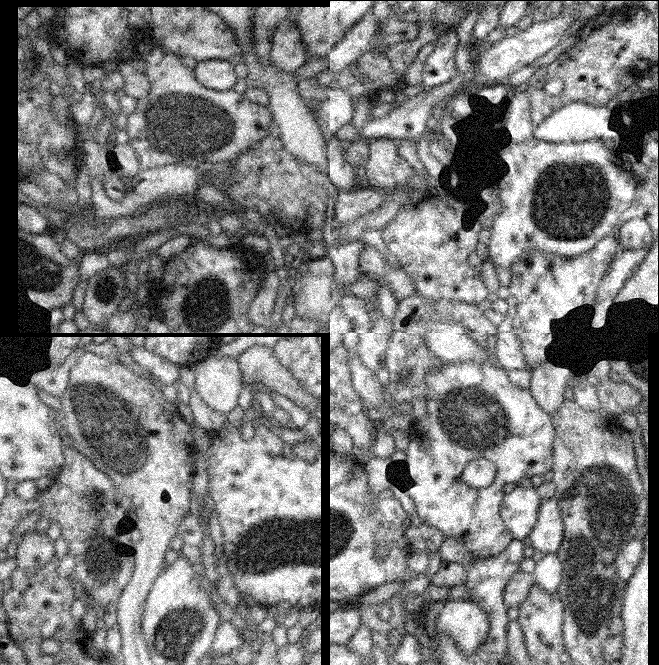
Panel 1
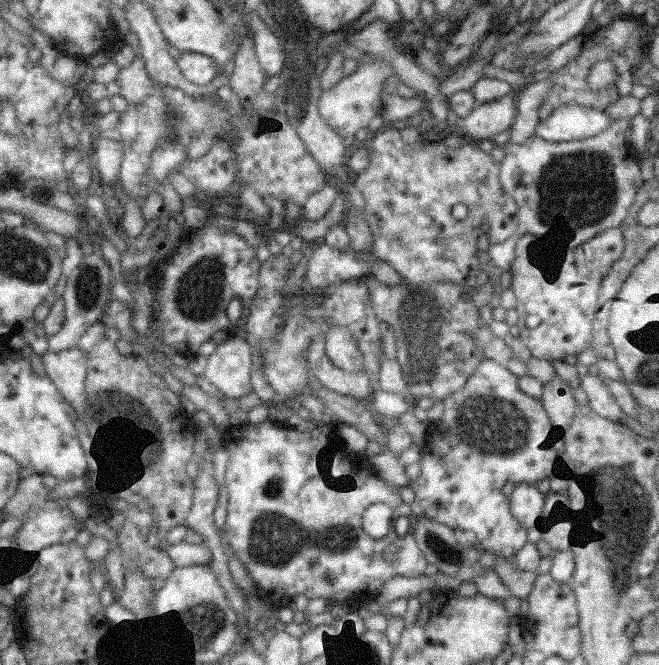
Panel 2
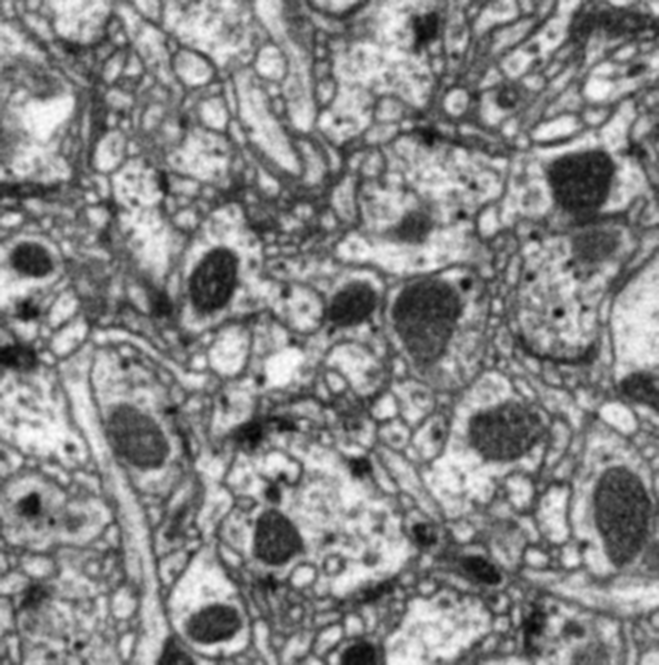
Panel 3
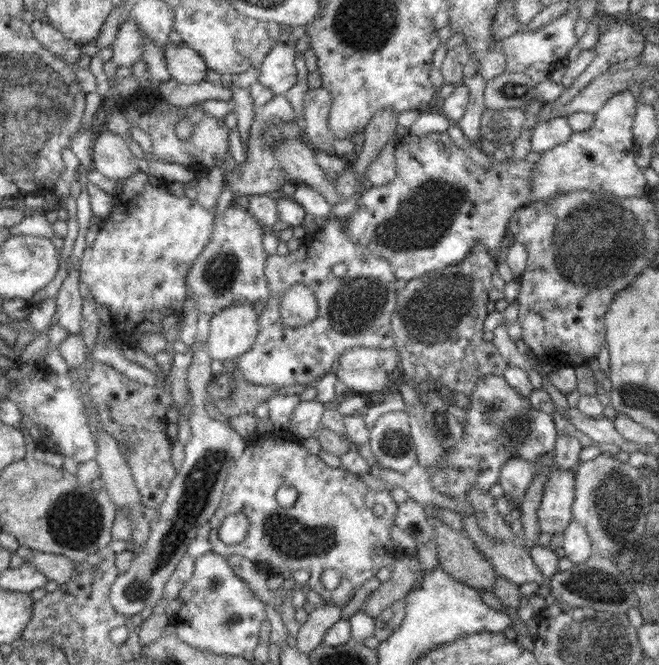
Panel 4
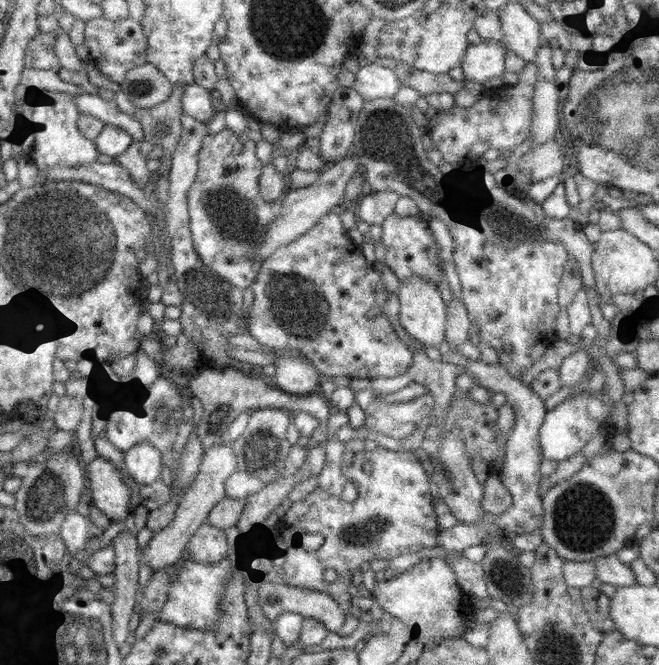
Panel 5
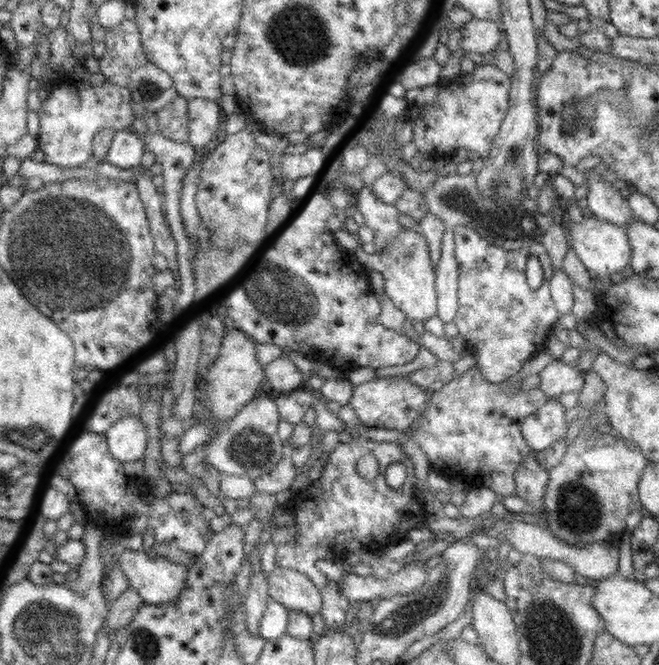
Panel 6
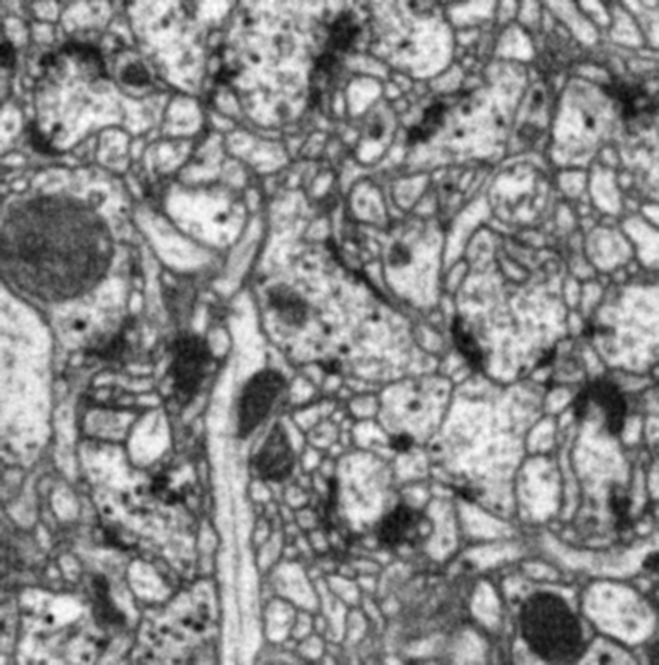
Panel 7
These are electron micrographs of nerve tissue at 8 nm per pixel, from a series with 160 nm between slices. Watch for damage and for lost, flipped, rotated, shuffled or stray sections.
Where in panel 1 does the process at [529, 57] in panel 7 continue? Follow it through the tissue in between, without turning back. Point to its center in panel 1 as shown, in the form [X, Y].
[218, 75]

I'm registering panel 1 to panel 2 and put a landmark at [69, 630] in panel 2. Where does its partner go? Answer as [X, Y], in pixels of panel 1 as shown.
[60, 634]

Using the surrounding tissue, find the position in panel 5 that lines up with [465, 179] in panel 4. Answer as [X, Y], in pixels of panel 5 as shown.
[193, 179]

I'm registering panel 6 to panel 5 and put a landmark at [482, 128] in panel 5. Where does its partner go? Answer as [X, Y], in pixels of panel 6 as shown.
[467, 117]

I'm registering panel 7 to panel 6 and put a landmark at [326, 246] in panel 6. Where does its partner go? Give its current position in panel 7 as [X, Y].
[334, 252]

